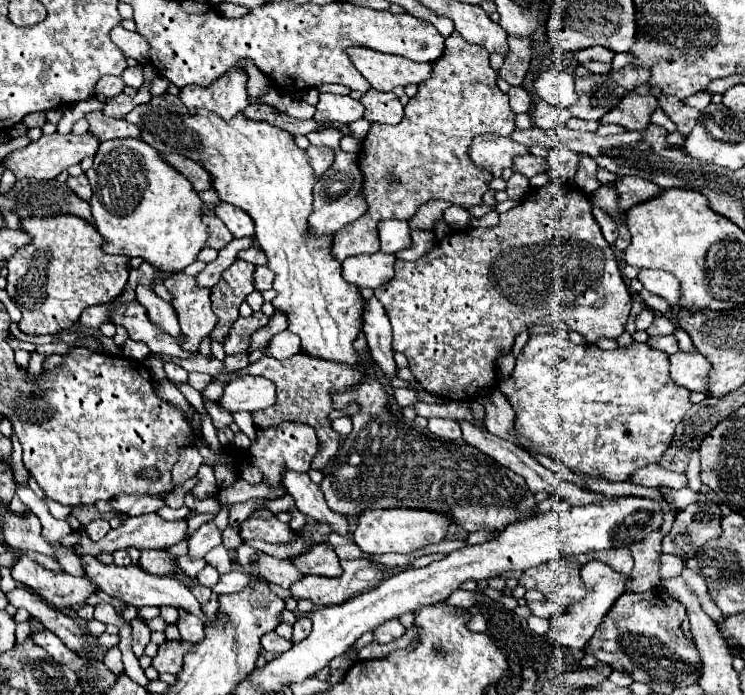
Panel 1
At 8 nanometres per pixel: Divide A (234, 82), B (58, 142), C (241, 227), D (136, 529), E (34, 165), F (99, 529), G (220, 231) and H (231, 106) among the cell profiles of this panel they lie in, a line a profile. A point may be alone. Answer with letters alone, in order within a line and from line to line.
A H
B E
C
D
F
G

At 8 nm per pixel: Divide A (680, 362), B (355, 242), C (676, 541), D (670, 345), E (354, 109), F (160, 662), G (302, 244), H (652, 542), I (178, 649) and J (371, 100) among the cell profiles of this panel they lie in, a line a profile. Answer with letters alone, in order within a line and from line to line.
A
B
C
D
E
F I
G
H
J

